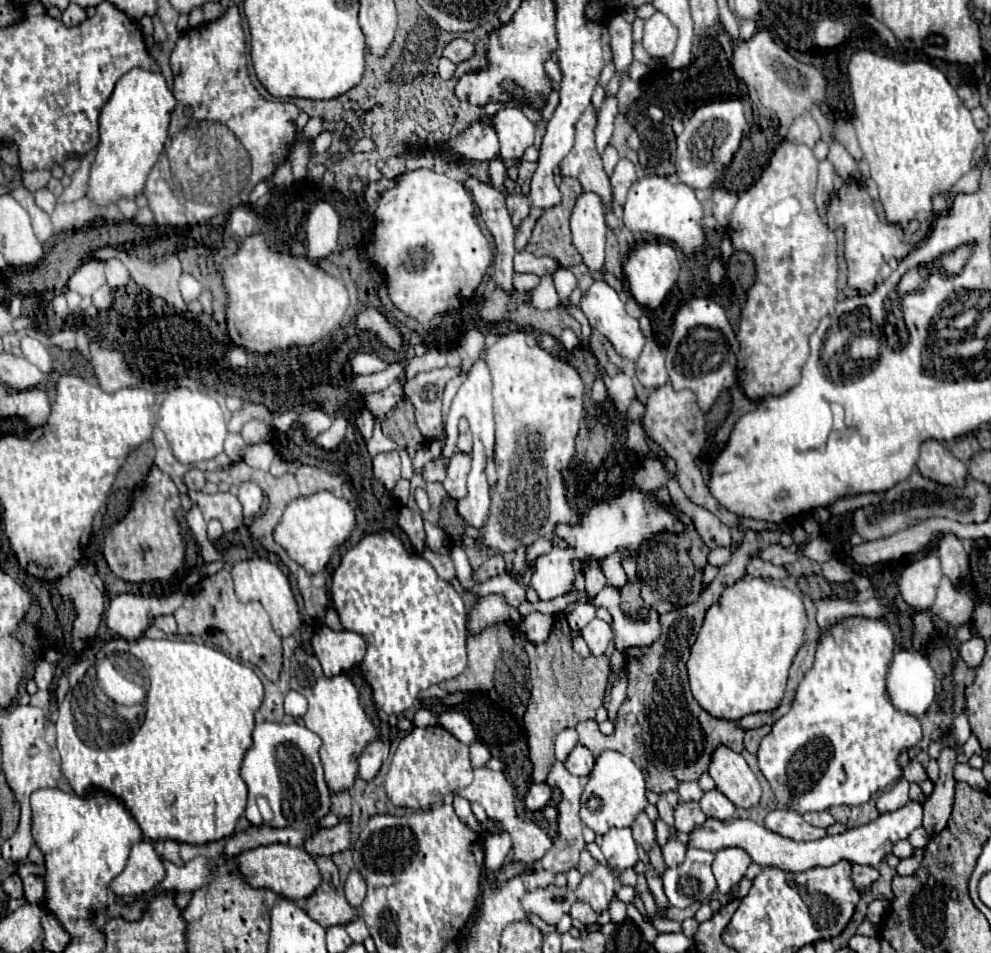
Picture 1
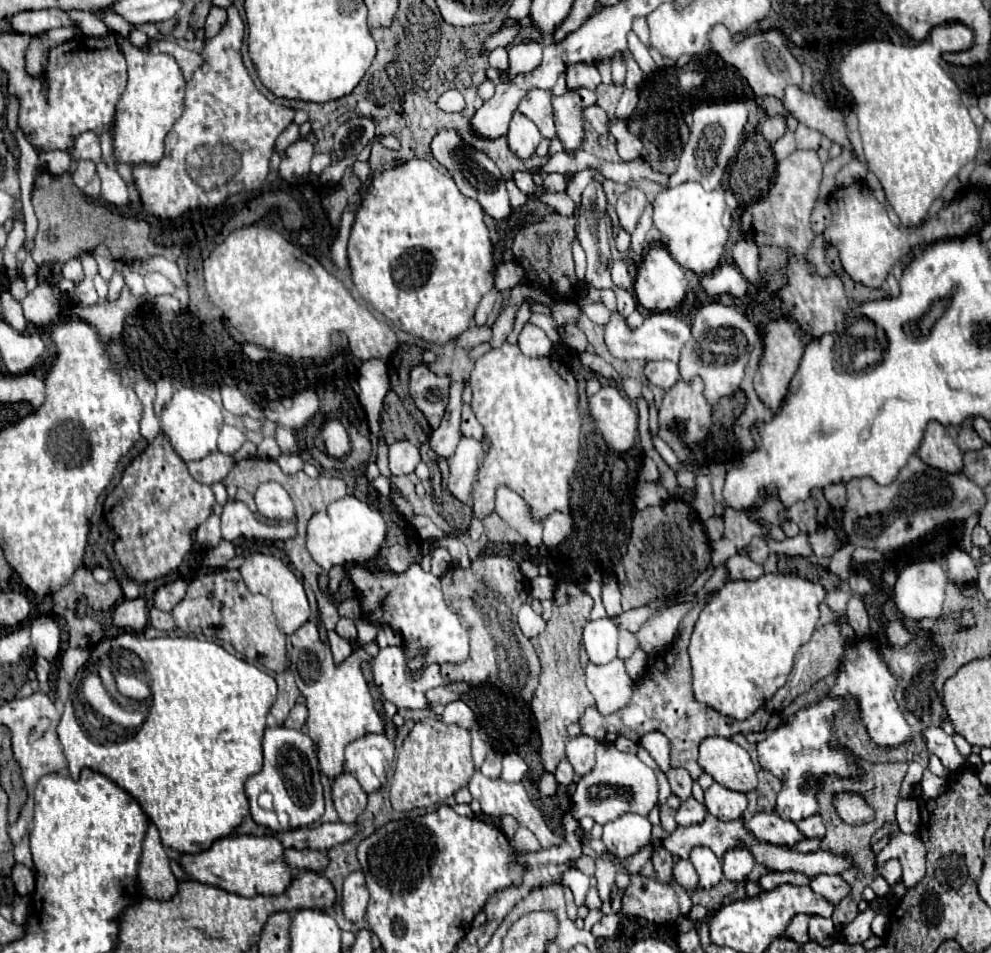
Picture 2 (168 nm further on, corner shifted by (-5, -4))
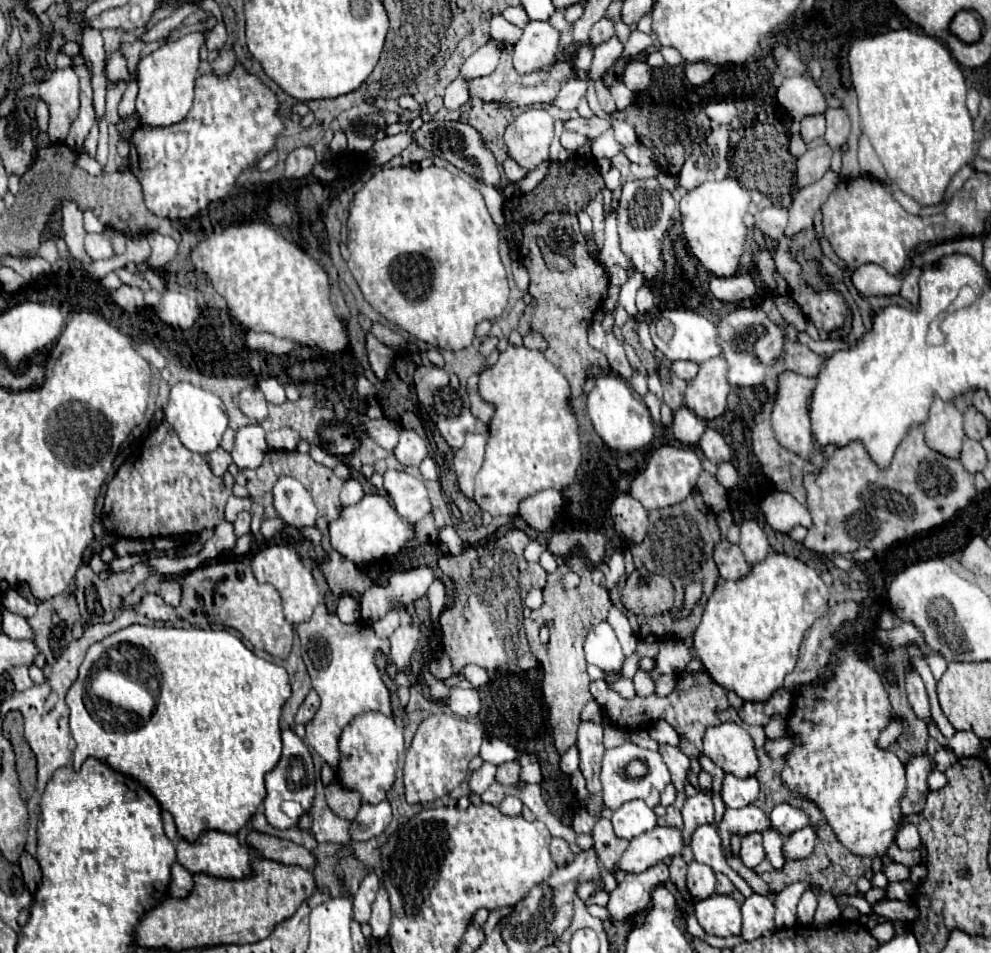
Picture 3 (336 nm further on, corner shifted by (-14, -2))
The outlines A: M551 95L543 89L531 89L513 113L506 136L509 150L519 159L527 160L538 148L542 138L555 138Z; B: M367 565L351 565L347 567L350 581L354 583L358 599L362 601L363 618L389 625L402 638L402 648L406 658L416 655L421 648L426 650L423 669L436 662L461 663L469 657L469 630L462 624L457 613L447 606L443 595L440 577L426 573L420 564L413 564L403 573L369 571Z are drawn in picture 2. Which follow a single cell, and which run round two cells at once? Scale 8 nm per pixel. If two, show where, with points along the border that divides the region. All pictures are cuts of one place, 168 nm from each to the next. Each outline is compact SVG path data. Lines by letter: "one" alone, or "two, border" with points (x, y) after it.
A: two, border (517, 110), (534, 123), (542, 137)
B: one

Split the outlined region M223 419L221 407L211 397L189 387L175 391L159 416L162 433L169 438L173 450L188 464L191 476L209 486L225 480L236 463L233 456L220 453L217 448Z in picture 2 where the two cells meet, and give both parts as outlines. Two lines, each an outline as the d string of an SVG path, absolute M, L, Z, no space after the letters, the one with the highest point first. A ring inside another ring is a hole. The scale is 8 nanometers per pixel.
M189 387L175 391L159 416L162 433L169 438L173 450L187 464L218 450L217 439L224 426L223 419L221 407L211 397Z
M215 451L208 453L205 457L188 464L191 476L205 485L212 486L214 483L222 482L226 479L229 471L234 467L236 460L231 455Z

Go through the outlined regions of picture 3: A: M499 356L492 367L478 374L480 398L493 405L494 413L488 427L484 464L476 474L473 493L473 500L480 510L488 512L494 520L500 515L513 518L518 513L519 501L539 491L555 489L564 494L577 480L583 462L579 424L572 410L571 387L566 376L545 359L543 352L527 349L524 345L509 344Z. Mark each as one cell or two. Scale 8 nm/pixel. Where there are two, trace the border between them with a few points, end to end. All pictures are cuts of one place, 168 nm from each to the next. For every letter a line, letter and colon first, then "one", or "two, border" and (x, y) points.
A: one

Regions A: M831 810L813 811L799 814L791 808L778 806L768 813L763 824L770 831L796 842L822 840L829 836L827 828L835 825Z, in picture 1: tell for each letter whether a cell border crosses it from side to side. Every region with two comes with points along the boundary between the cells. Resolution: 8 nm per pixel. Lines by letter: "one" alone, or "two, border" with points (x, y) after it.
A: two, border (801, 814), (811, 824), (826, 828)

